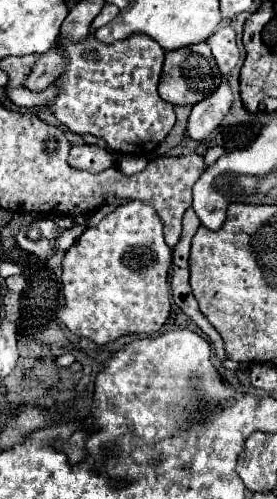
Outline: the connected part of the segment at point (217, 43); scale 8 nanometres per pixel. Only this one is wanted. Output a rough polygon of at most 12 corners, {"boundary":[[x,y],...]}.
{"boundary":[[232,25],[210,35],[212,55],[226,75],[240,57]]}

